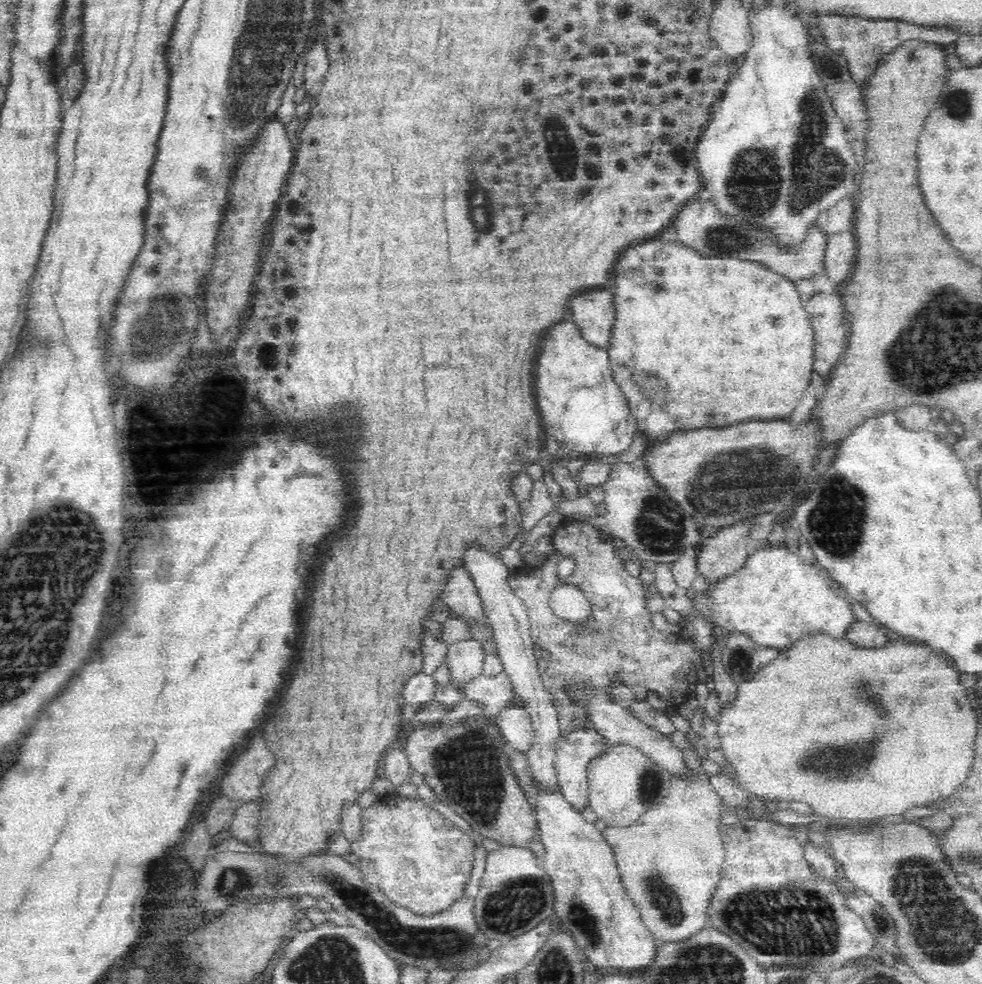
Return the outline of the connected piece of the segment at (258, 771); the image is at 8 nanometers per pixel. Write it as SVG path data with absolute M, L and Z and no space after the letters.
M252 738L246 751L232 758L222 777L223 794L236 804L259 800L264 777L274 768L275 754L268 750L264 740Z

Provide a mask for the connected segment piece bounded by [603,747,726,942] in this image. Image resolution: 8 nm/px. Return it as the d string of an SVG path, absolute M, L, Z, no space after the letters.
M687 748L682 751L684 761L692 769L692 776L685 778L671 777L668 796L655 807L650 807L640 815L638 822L626 827L607 827L603 838L610 845L616 867L620 873L626 893L642 914L644 924L652 930L654 937L662 942L684 942L696 932L710 925L710 902L717 897L718 884L722 880L722 866L725 862L725 849L719 834L720 811L726 807L721 798L713 791L709 777L702 768L698 753Z

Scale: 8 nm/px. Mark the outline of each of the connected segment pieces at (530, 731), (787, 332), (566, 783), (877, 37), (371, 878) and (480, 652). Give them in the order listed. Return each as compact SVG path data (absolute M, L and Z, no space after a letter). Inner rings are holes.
M514 703L497 714L500 731L515 751L527 753L535 740L534 727L526 707Z
M656 237L645 240L639 245L630 246L618 258L614 265L616 277L613 292L614 305L616 305L616 318L612 329L611 340L607 347L611 372L618 388L626 398L632 417L636 420L637 430L647 435L652 442L662 441L672 431L694 430L704 426L732 426L746 422L742 418L756 418L756 420L790 420L792 412L798 408L798 402L802 394L810 385L814 363L814 329L811 325L810 315L806 312L802 298L798 295L796 285L789 278L778 274L773 270L766 270L763 264L758 262L746 262L735 258L704 258L695 250L680 244L677 241L664 244ZM656 376L662 380L662 386L666 386L662 400L656 400L652 396L652 388L646 388L646 378Z
M592 725L584 729L576 729L570 734L561 735L555 741L554 768L557 774L559 793L574 810L581 812L589 804L589 784L587 782L587 766L594 758L602 755L610 748L601 734Z
M828 15L821 18L820 32L824 34L824 42L831 49L840 51L848 61L848 68L855 83L862 86L867 76L882 55L890 52L906 39L919 38L924 32L922 24L898 19L869 19L859 16Z
M385 796L362 812L363 838L351 846L359 857L359 868L368 883L376 884L386 897L416 914L432 914L444 910L465 896L465 885L474 864L474 852L479 842L476 835L468 835L446 820L431 804L420 798Z
M461 640L451 644L447 652L449 684L458 689L482 675L486 644L479 640Z

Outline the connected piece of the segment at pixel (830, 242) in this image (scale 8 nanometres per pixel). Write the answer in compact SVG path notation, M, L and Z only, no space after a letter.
M852 230L827 237L823 273L839 283L853 272L857 244Z

